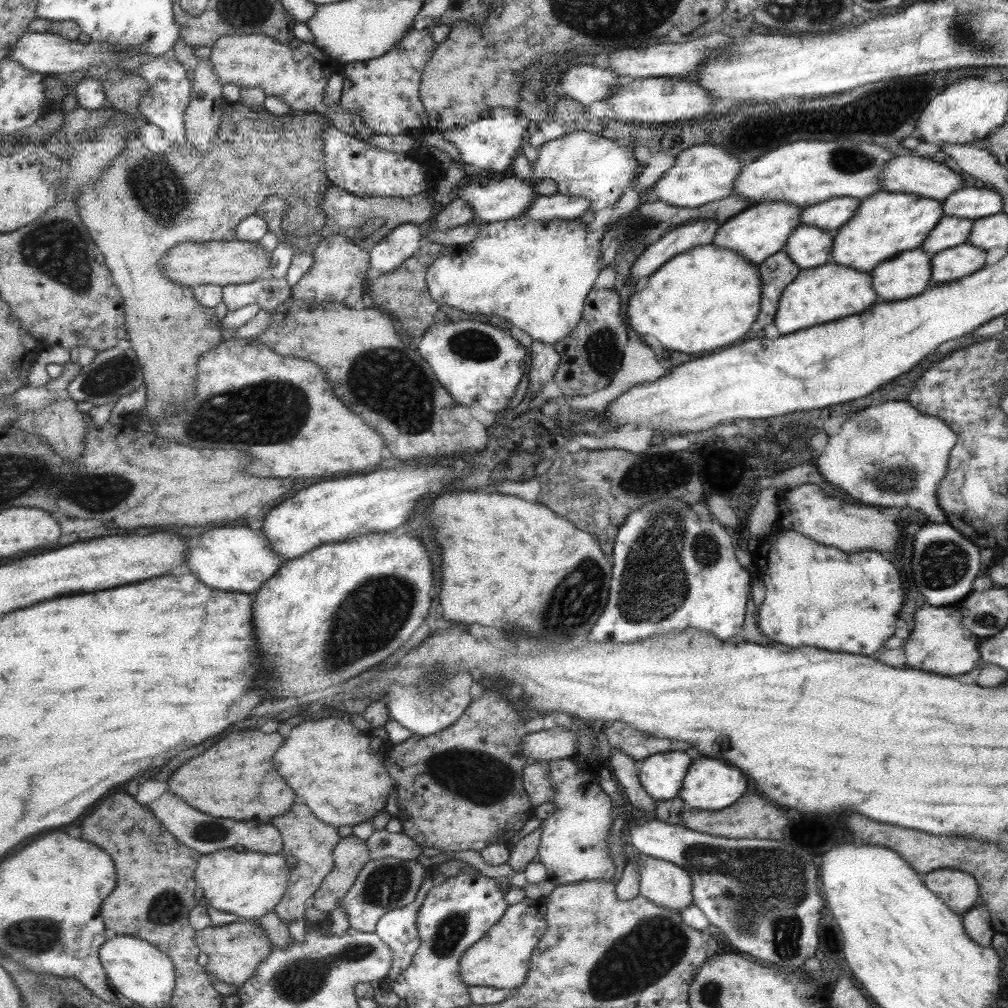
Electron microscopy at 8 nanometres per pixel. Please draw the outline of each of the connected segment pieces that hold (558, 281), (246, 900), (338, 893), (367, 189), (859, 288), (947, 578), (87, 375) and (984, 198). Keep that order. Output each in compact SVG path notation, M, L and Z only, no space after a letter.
M517 217L485 223L471 242L451 246L447 255L435 259L428 267L426 286L430 298L437 304L449 304L468 314L501 316L533 341L555 344L569 335L581 320L583 300L601 271L597 262L603 246L599 243L596 248L587 247L585 235L589 228L578 220L556 218L549 222L531 222Z
M232 847L224 848L209 854L200 855L199 864L194 871L194 880L202 890L202 896L215 910L235 914L241 920L257 920L278 906L290 881L290 870L281 852L275 854L258 853L247 849L237 852Z
M353 835L339 839L333 857L334 869L313 894L312 906L324 913L342 906L342 899L346 898L355 878L371 859L366 840Z
M333 126L322 130L322 152L330 184L355 196L406 198L419 194L426 183L425 168L410 160L405 152L373 148Z
M833 262L823 264L819 268L800 270L797 278L788 285L778 300L775 328L779 334L791 334L795 330L857 315L879 301L872 282L871 274L845 268Z
M927 522L915 532L912 542L911 570L917 590L924 596L927 605L945 607L957 605L971 592L971 584L981 568L980 550L974 542L962 536L961 531L949 523Z
M130 346L125 350L115 347L100 351L97 358L89 366L83 368L81 374L69 386L69 395L77 402L91 402L94 406L101 406L108 402L117 402L123 396L133 394L142 382L144 382L142 365L133 347Z
M961 187L942 200L942 214L974 221L999 213L1001 206L1001 197L991 189Z

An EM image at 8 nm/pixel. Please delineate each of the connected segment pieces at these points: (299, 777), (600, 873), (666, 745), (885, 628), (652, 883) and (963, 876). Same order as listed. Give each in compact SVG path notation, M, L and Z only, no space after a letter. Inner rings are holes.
M321 718L315 722L303 722L295 730L291 730L289 738L285 738L283 748L275 752L275 768L291 788L295 788L301 802L309 808L315 818L323 824L338 826L355 826L361 822L371 822L371 818L383 810L387 798L395 799L396 784L383 768L383 754L369 750L369 738L359 730L349 726L339 718Z
M573 756L565 759L551 761L546 764L546 769L547 773L545 773L545 778L554 784L554 789L556 790L555 795L553 795L553 801L551 801L551 803L556 806L556 811L547 819L541 821L541 824L539 825L539 827L542 828L542 833L540 834L537 854L539 855L539 862L543 864L546 870L546 880L553 884L555 887L559 885L582 883L583 881L598 879L610 881L615 876L615 864L613 864L613 860L611 860L611 854L607 848L607 837L609 836L609 832L611 832L612 822L611 801L609 800L608 796L604 794L604 792L599 790L595 772L591 772L591 770L583 770L583 765L579 765L579 762L573 761Z
M623 721L605 725L603 731L611 750L621 750L623 754L631 756L634 761L641 761L647 756L669 750L689 750L687 742L683 744L679 740L673 742L665 738L647 736L643 732L637 732L637 729L628 727Z
M779 530L777 535L767 535L757 549L750 552L765 589L764 601L757 612L756 626L767 638L787 644L791 648L813 646L827 652L845 652L873 656L889 636L893 636L897 612L903 602L903 588L899 574L891 562L875 551L843 552L842 549L815 544L795 531Z
M623 839L622 849L628 860L638 858L640 864L639 871L637 871L639 874L639 894L655 905L676 912L681 912L682 908L693 904L693 882L685 869L679 868L679 865L671 864L671 861L657 860L655 857L639 854L637 850L627 844L626 839Z
M941 868L923 875L927 888L953 911L965 913L979 900L978 883L969 873Z

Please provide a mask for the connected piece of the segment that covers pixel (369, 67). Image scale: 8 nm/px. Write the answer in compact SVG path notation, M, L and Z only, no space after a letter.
M410 29L401 40L379 58L365 62L340 65L344 79L338 105L345 112L352 112L373 133L407 134L425 126L428 116L418 88L426 63L431 59L436 44L427 29Z

